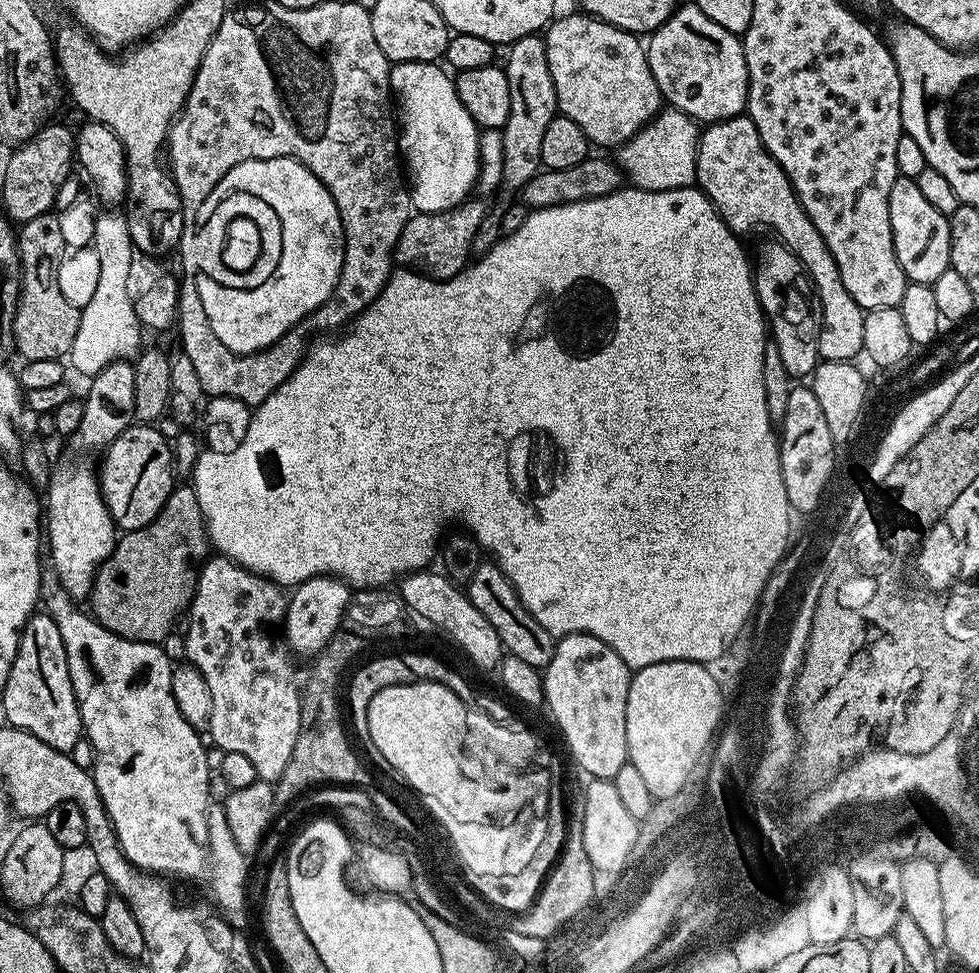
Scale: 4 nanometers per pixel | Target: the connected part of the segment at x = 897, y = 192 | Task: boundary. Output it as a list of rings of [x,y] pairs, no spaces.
[[[897,175],[894,186],[890,186],[890,226],[892,227],[892,237],[894,238],[894,250],[898,262],[902,266],[904,275],[914,284],[933,284],[950,266],[950,226],[948,217],[942,215],[930,202],[922,195],[922,190],[918,190],[915,179],[911,175]]]

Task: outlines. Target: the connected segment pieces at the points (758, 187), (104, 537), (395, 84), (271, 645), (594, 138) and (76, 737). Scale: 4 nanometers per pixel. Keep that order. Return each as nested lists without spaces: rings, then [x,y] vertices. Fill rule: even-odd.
[[[747,114],[709,123],[701,131],[700,149],[696,155],[696,184],[733,232],[745,234],[755,224],[765,224],[777,232],[773,233],[796,255],[798,262],[802,262],[816,289],[820,301],[821,361],[855,361],[855,356],[859,357],[864,351],[862,326],[865,309],[860,308],[858,302],[850,298],[850,290],[842,286],[842,274],[838,274],[838,262],[834,262],[830,246],[826,246],[822,234],[818,234],[818,226],[814,226],[810,214],[806,214],[788,175],[766,150]]]
[[[64,460],[51,469],[46,489],[46,548],[52,551],[52,562],[60,585],[77,602],[91,597],[92,583],[100,564],[116,549],[118,529],[112,521],[104,496],[100,493],[100,477],[88,460]]]
[[[436,62],[392,64],[392,94],[398,105],[400,123],[398,152],[406,169],[412,207],[417,213],[448,211],[458,207],[473,195],[476,181],[479,179],[481,129],[474,122],[474,118],[470,118],[466,106],[462,106],[462,98],[458,98],[455,79],[443,67],[440,69],[440,66]]]
[[[213,555],[198,569],[196,593],[188,606],[188,629],[184,632],[184,652],[208,687],[208,700],[212,703],[208,732],[213,742],[221,753],[243,754],[254,765],[257,777],[269,782],[282,778],[282,770],[286,770],[286,762],[290,762],[290,754],[294,754],[294,742],[298,742],[300,733],[302,699],[298,684],[296,688],[293,657],[282,639],[286,596],[280,592],[283,592],[281,585],[273,584],[267,576],[248,572],[226,556]]]
[[[561,15],[553,19],[543,33],[546,62],[550,66],[550,78],[554,78],[556,107],[559,115],[582,126],[593,145],[601,144],[604,148],[615,149],[638,134],[648,121],[655,120],[657,112],[661,111],[662,97],[658,82],[654,82],[654,74],[648,65],[645,45],[641,41],[639,44],[636,41],[639,39],[633,33],[624,32],[613,24],[607,24],[605,20],[597,20],[595,16],[579,15]]]
[[[37,611],[24,627],[18,654],[10,666],[10,678],[2,690],[2,696],[4,716],[8,719],[5,721],[13,728],[34,734],[34,738],[42,738],[46,746],[54,746],[54,750],[71,754],[82,739],[80,711],[70,682],[62,634],[58,634],[58,626],[47,612]]]

